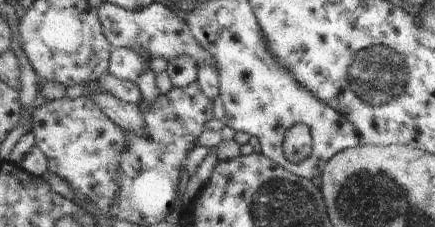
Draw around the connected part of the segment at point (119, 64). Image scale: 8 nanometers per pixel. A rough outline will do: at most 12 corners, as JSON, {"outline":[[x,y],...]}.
{"outline":[[114,47],[109,72],[134,82],[150,60],[134,48]]}

